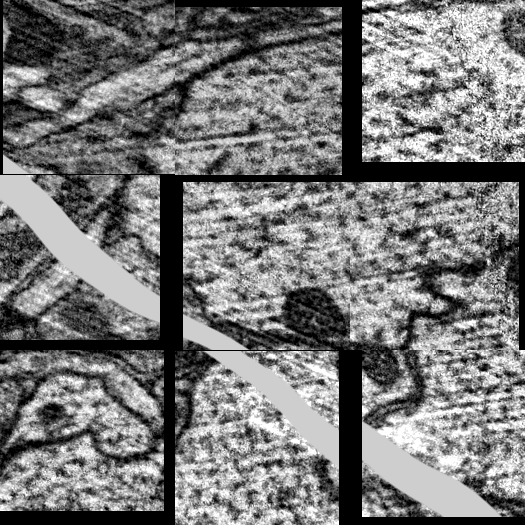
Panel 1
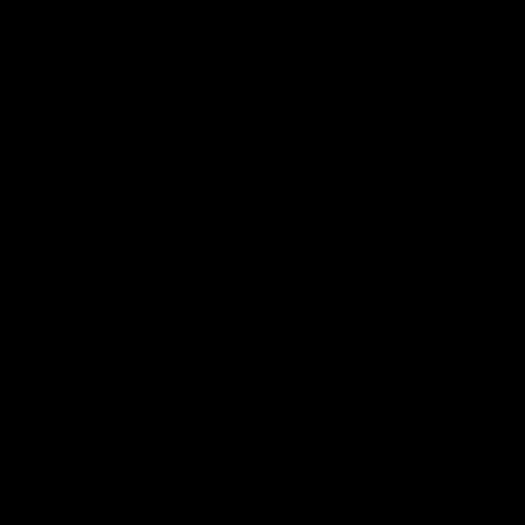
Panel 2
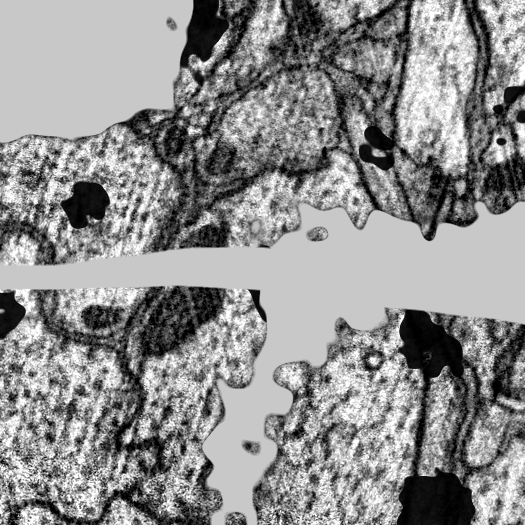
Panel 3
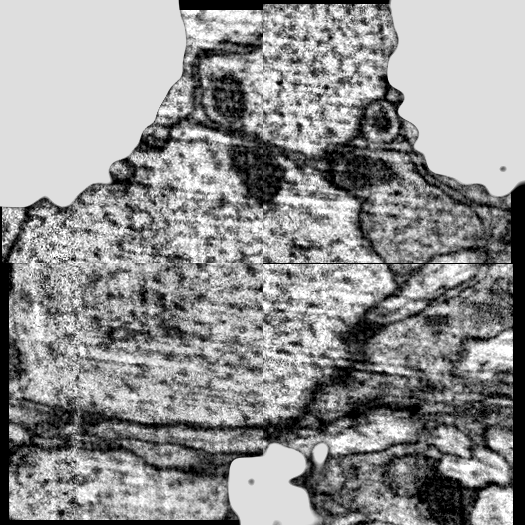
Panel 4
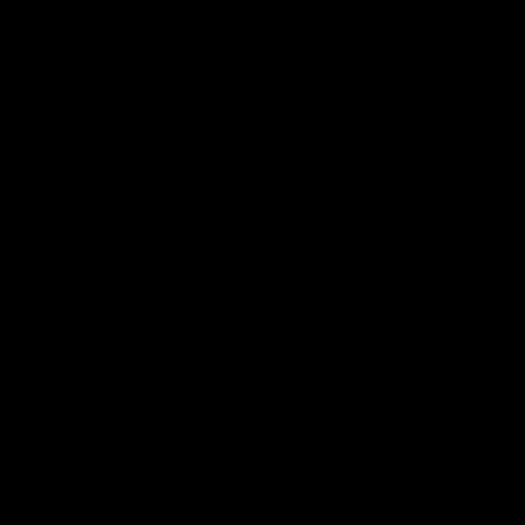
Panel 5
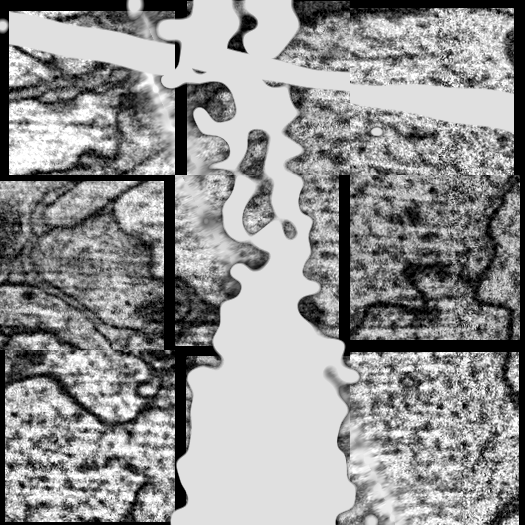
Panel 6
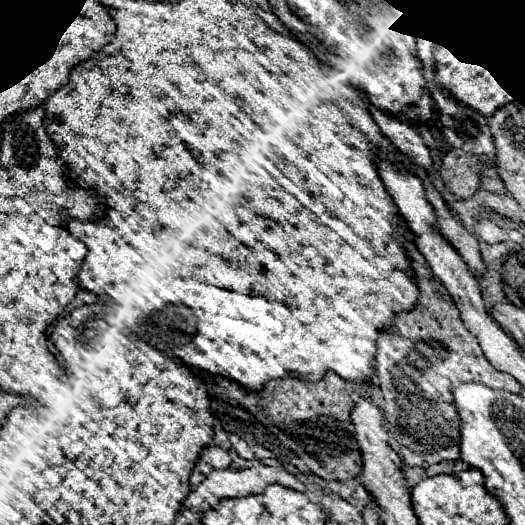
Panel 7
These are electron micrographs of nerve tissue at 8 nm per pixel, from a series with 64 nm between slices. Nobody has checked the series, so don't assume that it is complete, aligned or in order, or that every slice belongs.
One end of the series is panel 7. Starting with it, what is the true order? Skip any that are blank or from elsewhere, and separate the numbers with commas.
7, 1, 4, 6, 3

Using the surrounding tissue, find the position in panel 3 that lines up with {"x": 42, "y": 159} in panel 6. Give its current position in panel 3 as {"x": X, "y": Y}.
{"x": 415, "y": 76}

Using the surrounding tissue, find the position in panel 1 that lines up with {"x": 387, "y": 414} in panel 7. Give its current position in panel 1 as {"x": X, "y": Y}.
{"x": 43, "y": 264}

